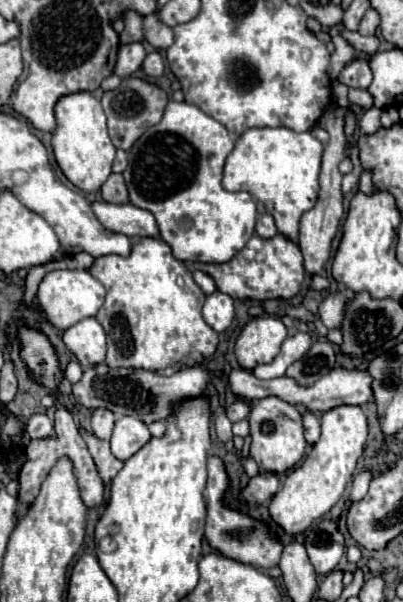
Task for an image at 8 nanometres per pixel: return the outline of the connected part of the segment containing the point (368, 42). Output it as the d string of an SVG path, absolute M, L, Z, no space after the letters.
M343 31L343 37L345 37L357 51L361 51L365 57L375 55L377 49L379 49L379 39L377 39L375 35L363 37L363 35L359 35L357 31Z

